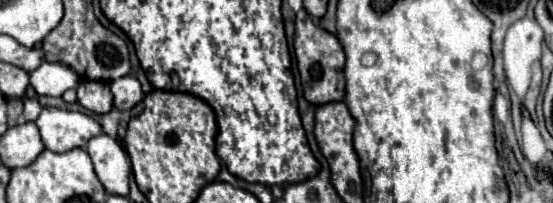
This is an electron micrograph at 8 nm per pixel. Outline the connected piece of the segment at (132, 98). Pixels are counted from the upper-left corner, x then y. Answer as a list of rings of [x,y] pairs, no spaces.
[[[123,76],[119,80],[113,80],[111,92],[115,96],[115,108],[117,110],[131,110],[137,102],[143,100],[141,84],[133,76]]]

